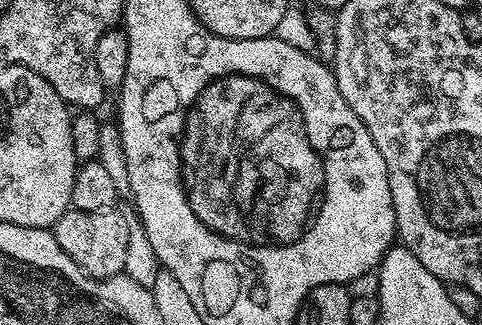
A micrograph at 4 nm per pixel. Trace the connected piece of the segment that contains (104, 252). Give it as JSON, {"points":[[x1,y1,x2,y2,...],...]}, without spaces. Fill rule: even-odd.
{"points":[[66,211,60,216,52,228,56,241,60,241,60,249,80,265,93,279,107,279,113,275,123,274,127,270,126,258,130,255,130,223,118,212,108,211]]}

